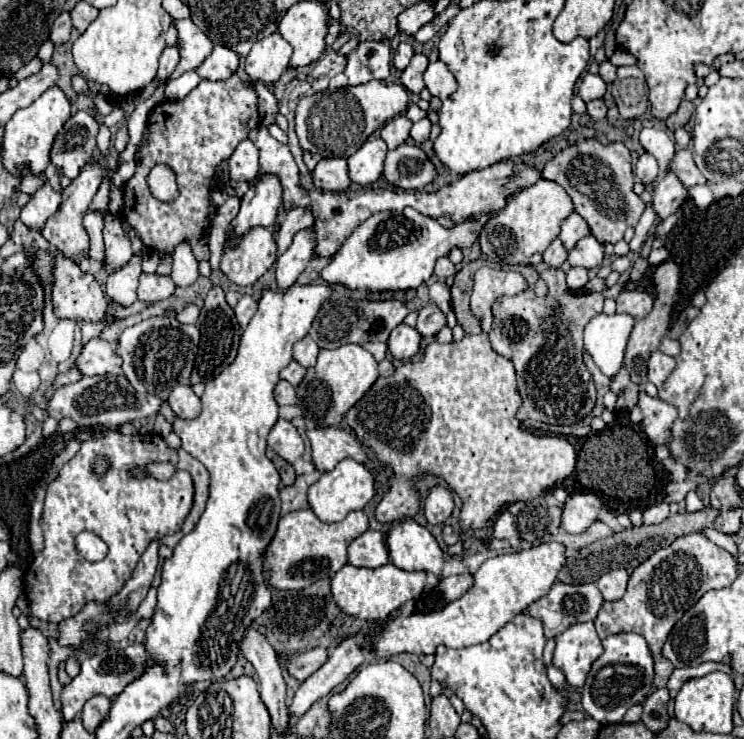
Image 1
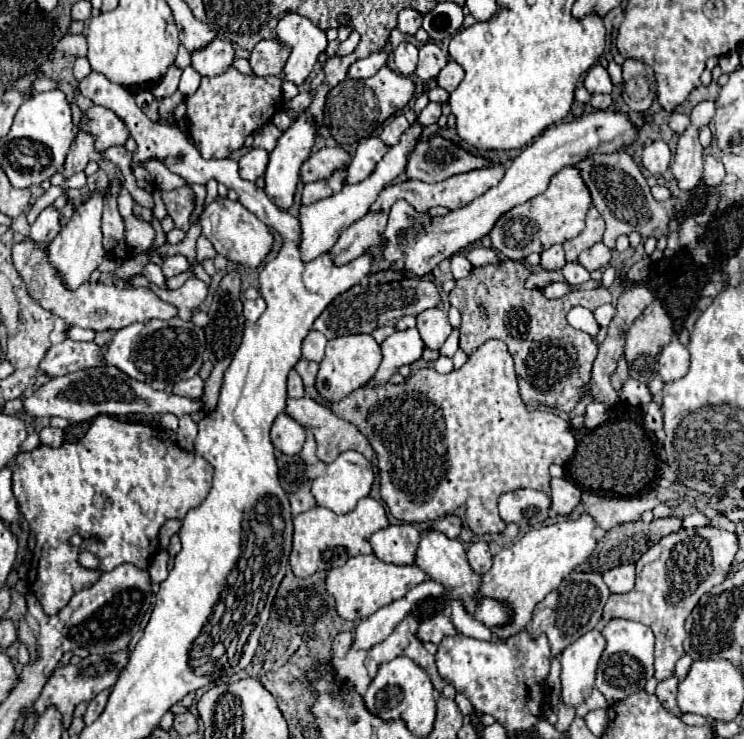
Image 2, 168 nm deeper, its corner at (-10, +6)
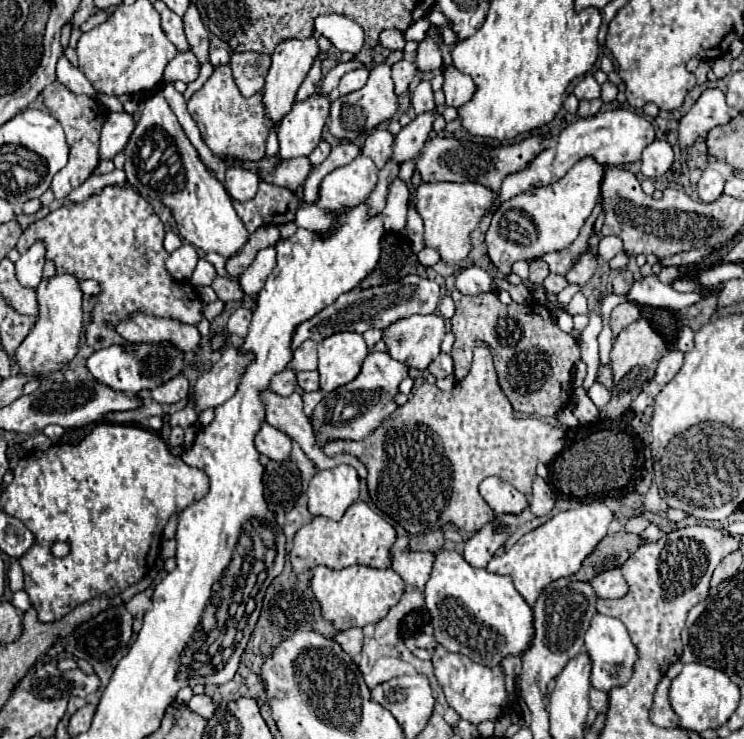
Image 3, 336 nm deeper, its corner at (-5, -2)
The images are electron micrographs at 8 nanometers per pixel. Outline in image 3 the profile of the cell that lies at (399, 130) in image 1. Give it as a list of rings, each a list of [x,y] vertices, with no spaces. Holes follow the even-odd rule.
[[[374,130],[366,138],[362,154],[370,156],[376,164],[376,168],[382,168],[392,154],[392,146],[394,146],[394,136],[388,130]]]

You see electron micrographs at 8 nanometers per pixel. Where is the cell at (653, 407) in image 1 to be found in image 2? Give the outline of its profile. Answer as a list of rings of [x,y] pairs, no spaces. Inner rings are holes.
[[[625,382],[625,384],[621,384],[619,398],[629,402],[631,406],[633,404],[647,404],[647,402],[653,400],[653,396],[649,394],[647,386],[641,384],[641,382]]]

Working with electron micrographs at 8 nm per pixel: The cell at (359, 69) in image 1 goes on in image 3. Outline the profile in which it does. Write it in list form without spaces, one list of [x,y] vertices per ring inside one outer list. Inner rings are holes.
[[[358,68],[358,70],[346,72],[346,74],[340,78],[338,92],[344,96],[344,94],[350,94],[350,92],[354,92],[354,90],[360,90],[360,88],[366,84],[368,74],[370,74],[368,68]]]

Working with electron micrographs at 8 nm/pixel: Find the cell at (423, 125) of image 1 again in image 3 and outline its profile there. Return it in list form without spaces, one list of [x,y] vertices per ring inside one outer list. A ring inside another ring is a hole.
[[[420,82],[418,84],[418,88],[412,94],[412,106],[414,106],[416,114],[426,114],[426,110],[436,110],[430,82]]]

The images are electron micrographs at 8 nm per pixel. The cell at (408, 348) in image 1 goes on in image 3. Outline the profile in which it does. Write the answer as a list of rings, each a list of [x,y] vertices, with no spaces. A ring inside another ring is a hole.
[[[370,352],[362,364],[360,374],[346,386],[340,386],[334,392],[324,394],[324,400],[314,410],[314,430],[320,442],[326,440],[362,440],[368,436],[386,416],[396,410],[394,396],[398,392],[398,384],[408,376],[408,366],[390,358],[386,352]]]

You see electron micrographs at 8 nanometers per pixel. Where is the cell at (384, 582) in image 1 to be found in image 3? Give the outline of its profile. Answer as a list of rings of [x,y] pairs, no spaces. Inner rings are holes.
[[[316,566],[314,578],[310,582],[316,600],[322,606],[322,616],[336,628],[336,630],[348,630],[348,628],[362,628],[366,624],[380,622],[392,606],[398,604],[406,590],[406,582],[392,570],[378,570],[368,566],[348,566],[342,570],[330,570],[324,566]]]

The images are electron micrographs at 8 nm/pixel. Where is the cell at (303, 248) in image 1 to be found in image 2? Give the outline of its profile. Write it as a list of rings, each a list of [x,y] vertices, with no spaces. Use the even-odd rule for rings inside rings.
[[[415,120],[399,138],[399,142],[395,146],[389,148],[389,152],[381,158],[381,162],[377,164],[377,168],[373,170],[373,174],[369,174],[365,180],[357,182],[357,184],[345,184],[341,192],[329,196],[329,198],[323,198],[323,200],[317,200],[309,206],[301,204],[299,206],[299,220],[301,220],[301,254],[303,254],[303,260],[309,262],[313,258],[317,258],[319,254],[325,254],[327,250],[333,248],[333,244],[337,242],[337,238],[341,236],[343,230],[347,230],[353,222],[357,222],[359,218],[363,218],[367,212],[369,212],[369,206],[377,200],[379,192],[389,186],[399,174],[405,172],[405,166],[407,166],[407,158],[409,154],[415,150],[417,142],[421,140],[423,136],[423,130],[425,126]]]

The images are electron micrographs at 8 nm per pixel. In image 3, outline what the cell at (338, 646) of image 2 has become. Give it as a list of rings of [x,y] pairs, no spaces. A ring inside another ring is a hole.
[[[348,628],[340,634],[336,634],[334,640],[342,646],[342,650],[346,650],[346,654],[356,656],[362,650],[362,640],[364,640],[362,628]]]

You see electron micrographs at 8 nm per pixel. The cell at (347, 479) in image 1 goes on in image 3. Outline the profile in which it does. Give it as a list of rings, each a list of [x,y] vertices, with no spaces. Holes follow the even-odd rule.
[[[338,464],[330,470],[314,474],[308,486],[308,510],[314,516],[338,520],[358,500],[360,478],[348,464]]]

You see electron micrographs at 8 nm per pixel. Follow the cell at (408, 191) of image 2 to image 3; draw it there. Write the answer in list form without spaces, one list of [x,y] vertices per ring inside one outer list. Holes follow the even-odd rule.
[[[436,182],[416,188],[416,212],[424,222],[424,242],[440,252],[442,262],[454,266],[470,252],[470,232],[480,224],[486,208],[492,204],[494,192],[478,182]]]

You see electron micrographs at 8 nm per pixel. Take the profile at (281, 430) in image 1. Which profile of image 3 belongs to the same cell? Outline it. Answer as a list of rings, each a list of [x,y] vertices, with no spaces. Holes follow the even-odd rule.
[[[264,422],[258,436],[256,436],[256,448],[260,454],[268,456],[270,460],[282,462],[290,456],[292,440],[286,434],[282,434],[278,428]]]

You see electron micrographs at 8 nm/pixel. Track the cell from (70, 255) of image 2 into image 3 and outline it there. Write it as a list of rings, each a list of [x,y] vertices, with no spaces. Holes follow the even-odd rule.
[[[54,274],[52,278],[44,278],[36,288],[40,316],[38,324],[30,330],[26,340],[18,346],[14,360],[26,374],[46,374],[56,372],[60,364],[70,362],[80,348],[80,334],[83,331],[83,293],[80,290],[80,280],[74,274]]]

